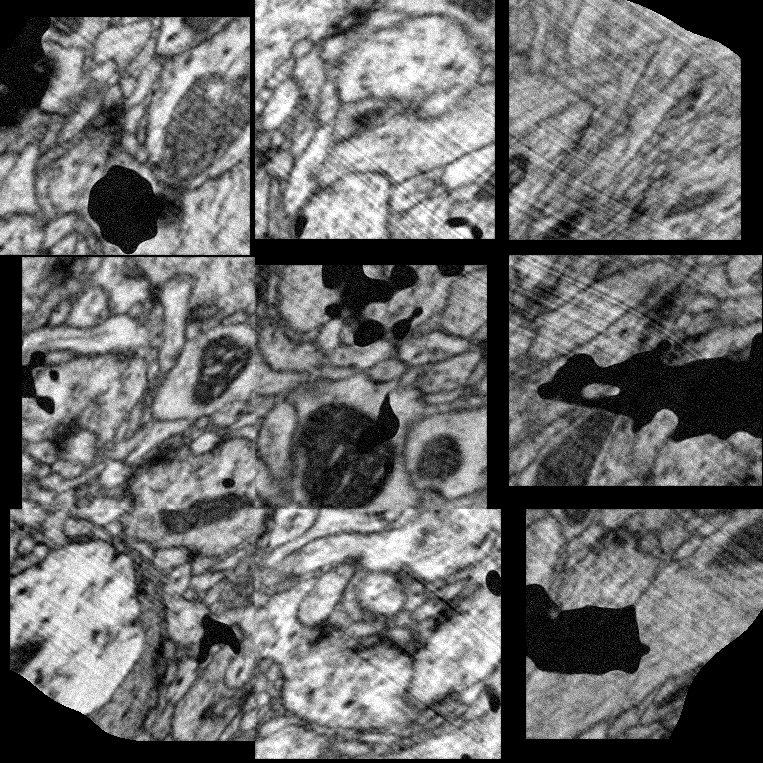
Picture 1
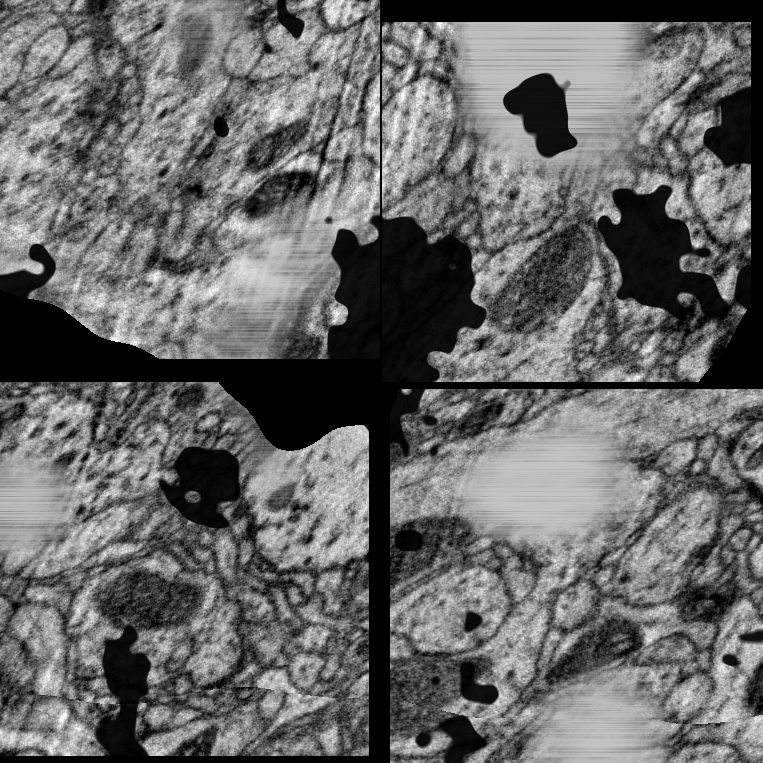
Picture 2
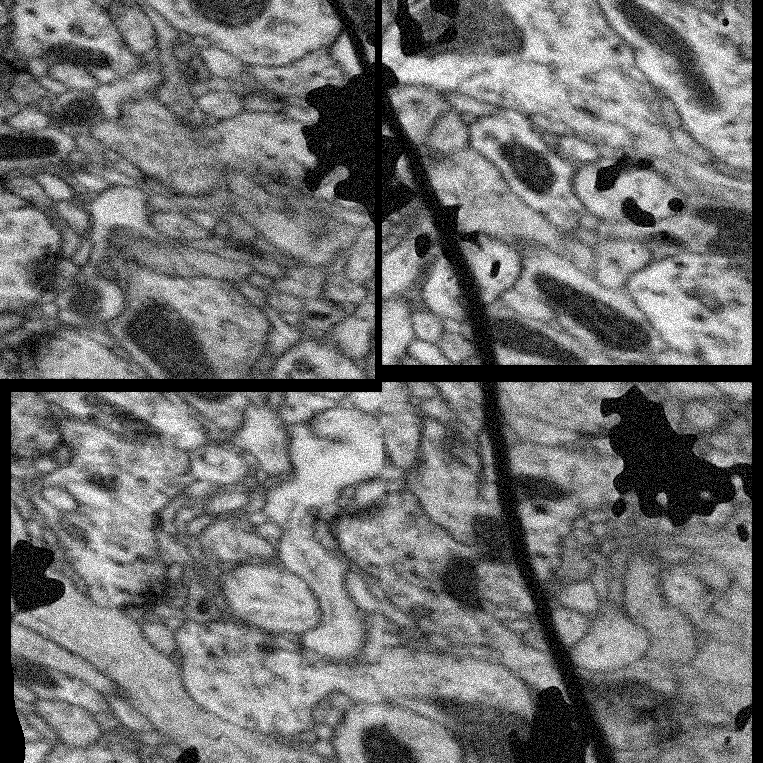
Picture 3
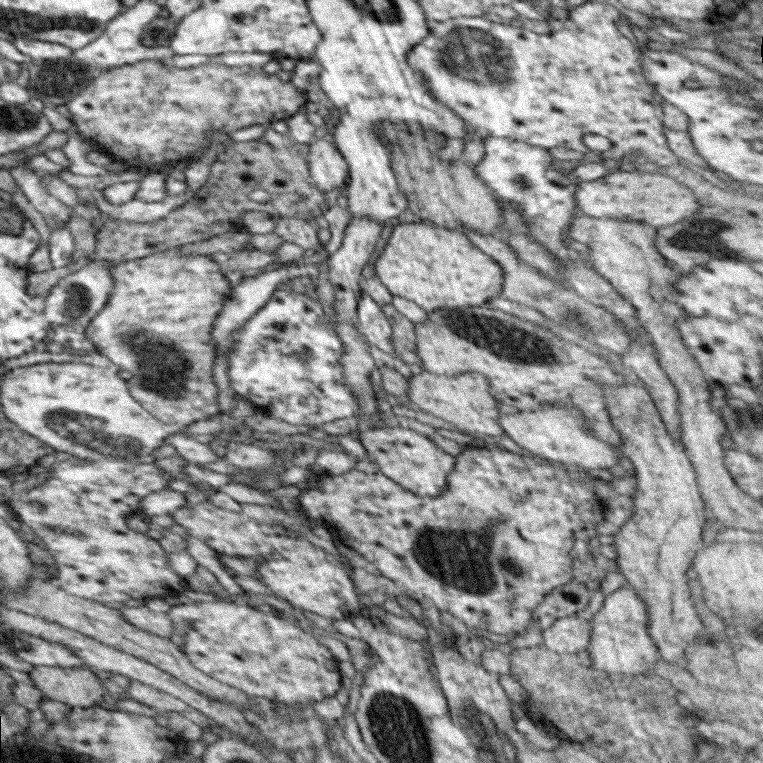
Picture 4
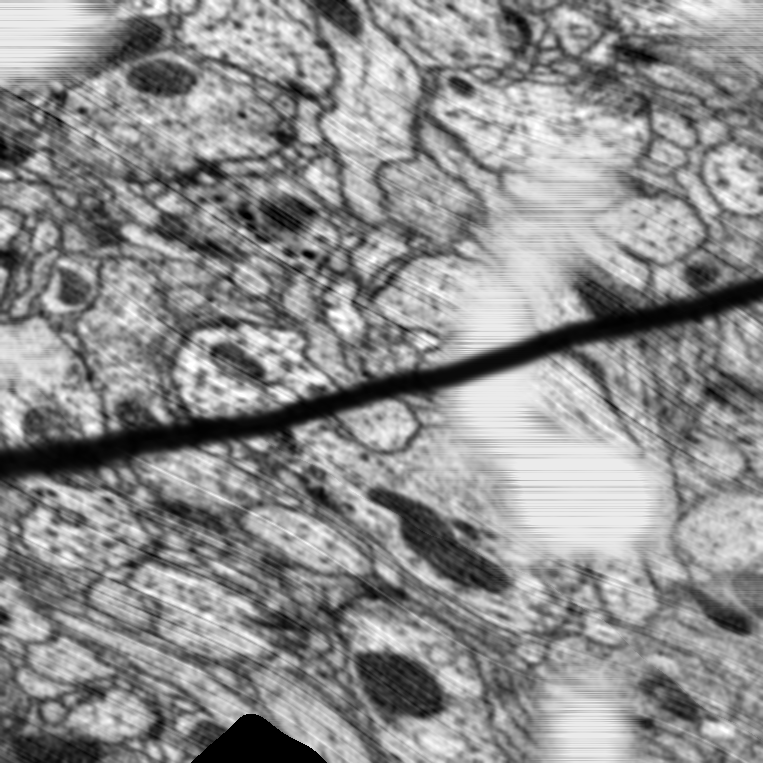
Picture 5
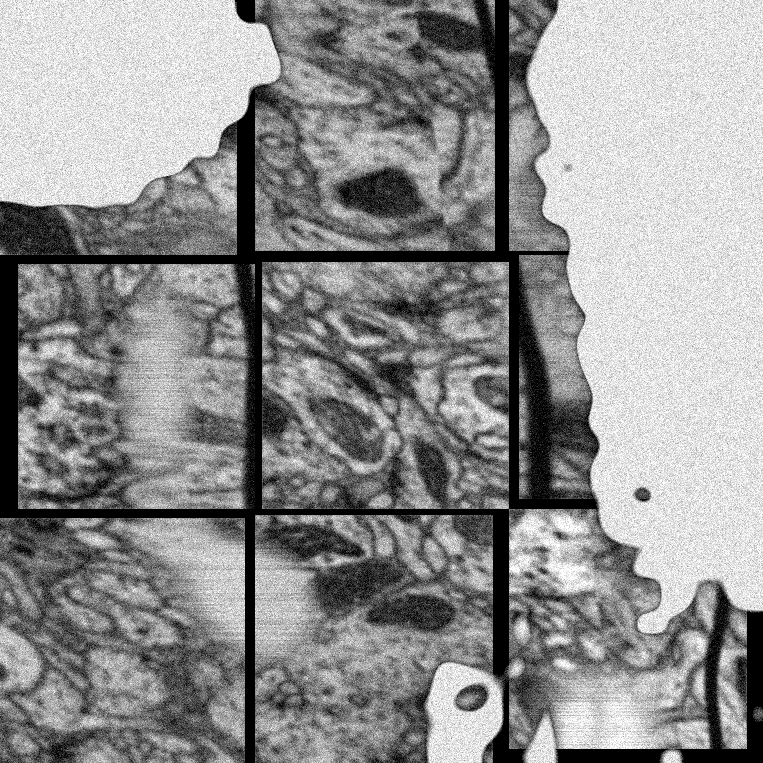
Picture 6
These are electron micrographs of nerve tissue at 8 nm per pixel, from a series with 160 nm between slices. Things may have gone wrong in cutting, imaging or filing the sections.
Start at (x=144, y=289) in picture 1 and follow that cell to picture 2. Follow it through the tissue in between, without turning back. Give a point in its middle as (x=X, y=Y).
(x=658, y=120)

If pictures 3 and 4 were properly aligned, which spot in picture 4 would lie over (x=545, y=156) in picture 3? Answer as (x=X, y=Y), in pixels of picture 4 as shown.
(x=548, y=187)

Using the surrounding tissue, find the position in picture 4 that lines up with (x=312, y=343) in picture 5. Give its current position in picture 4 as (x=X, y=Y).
(x=327, y=307)

